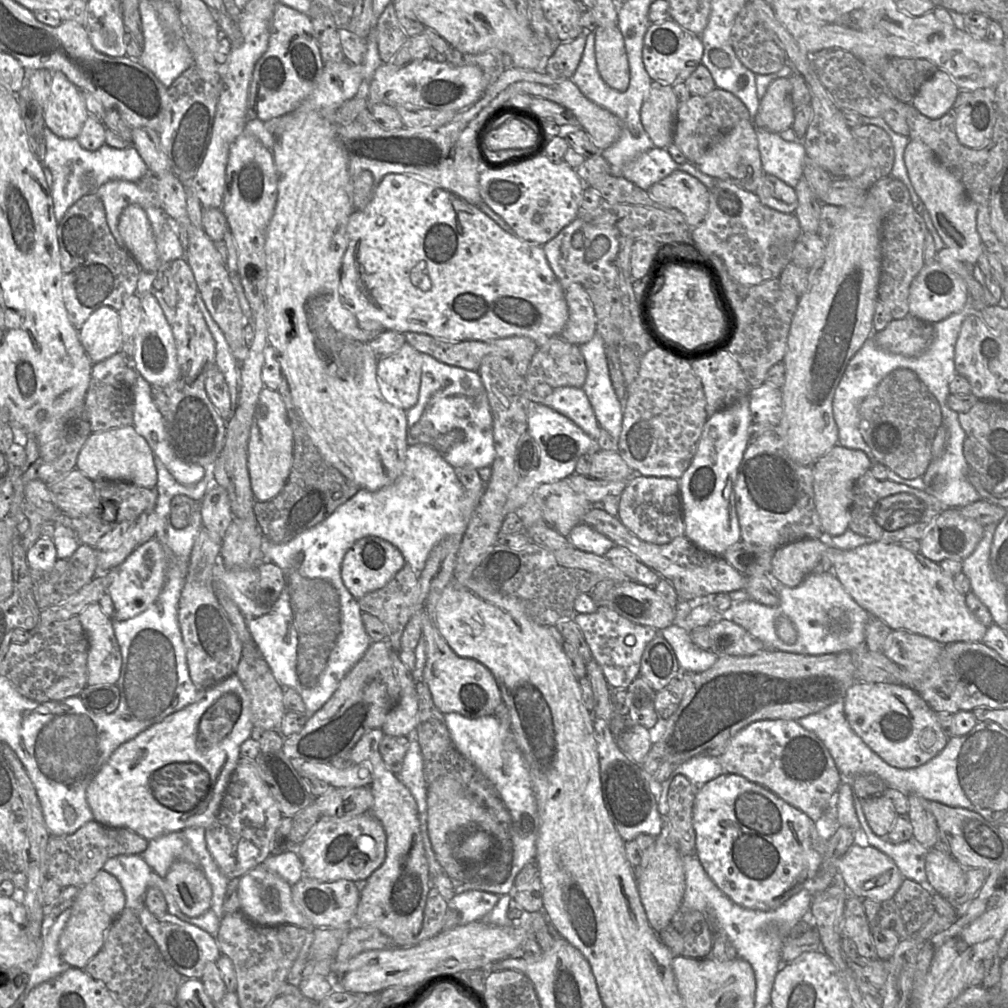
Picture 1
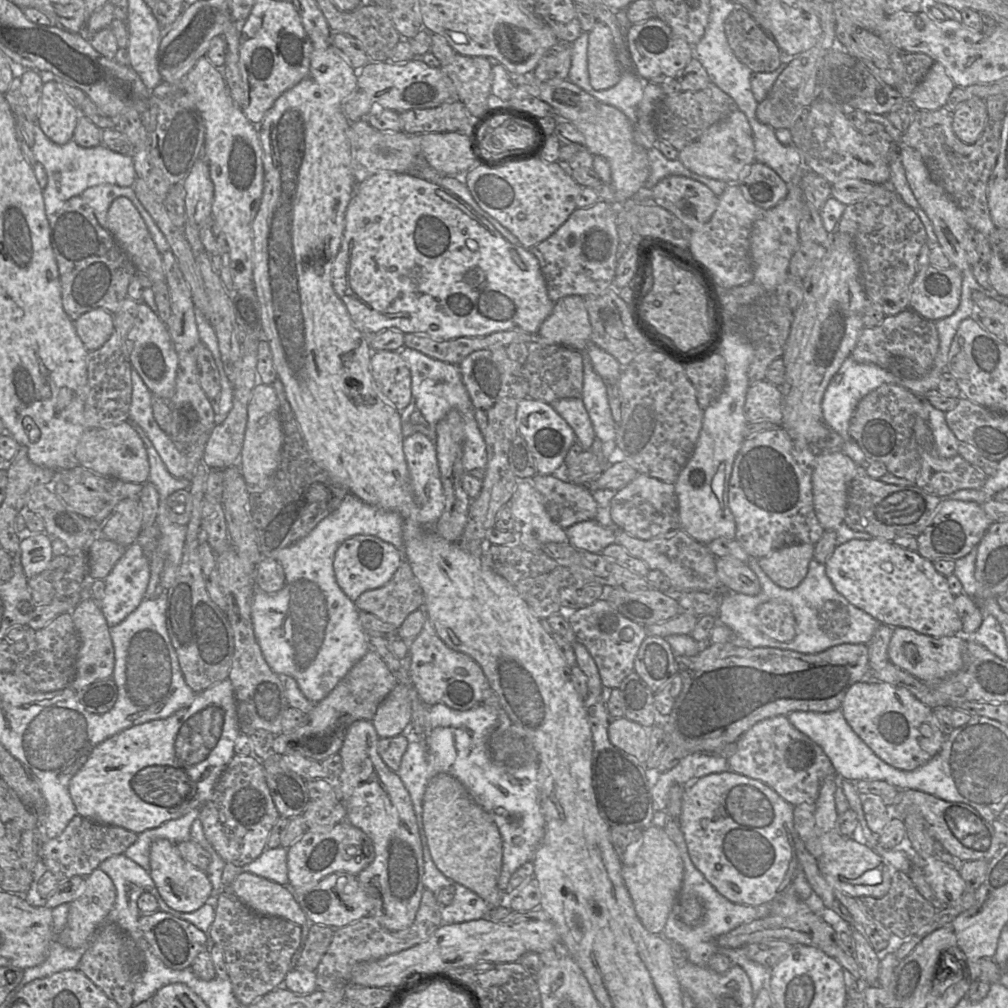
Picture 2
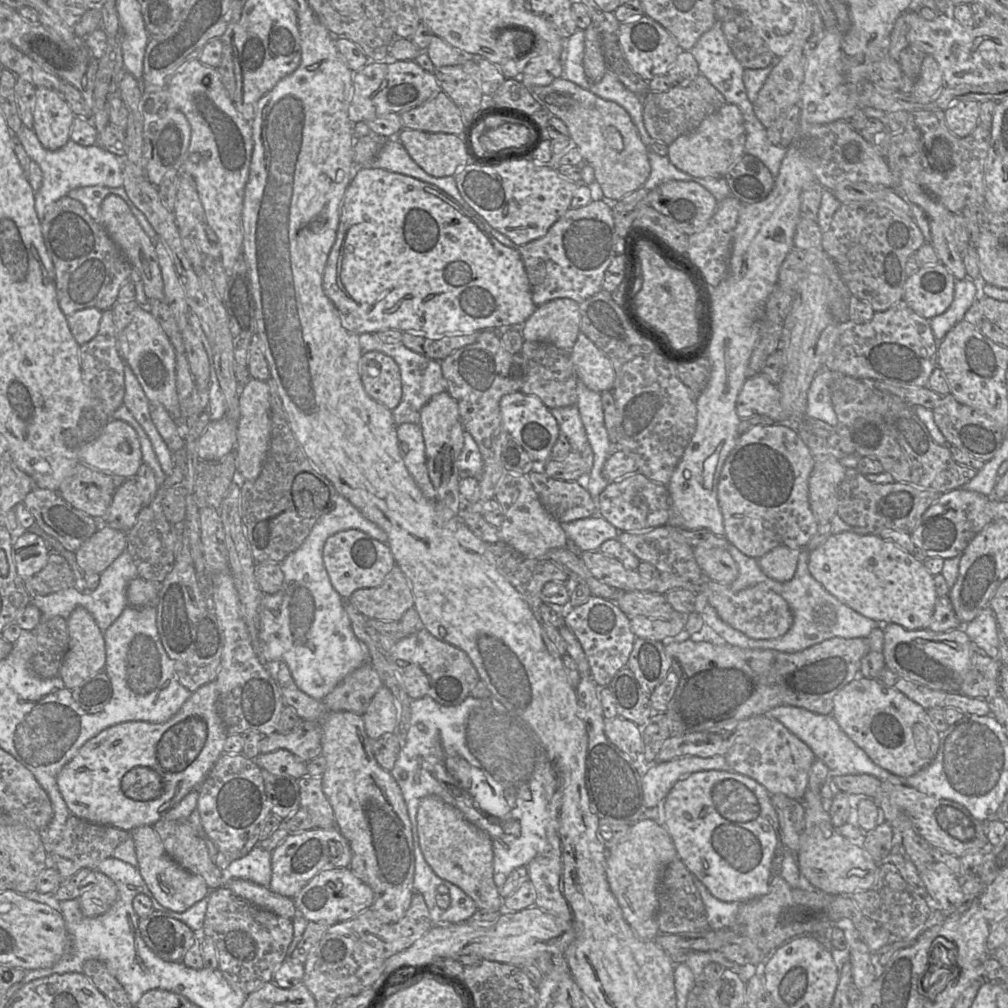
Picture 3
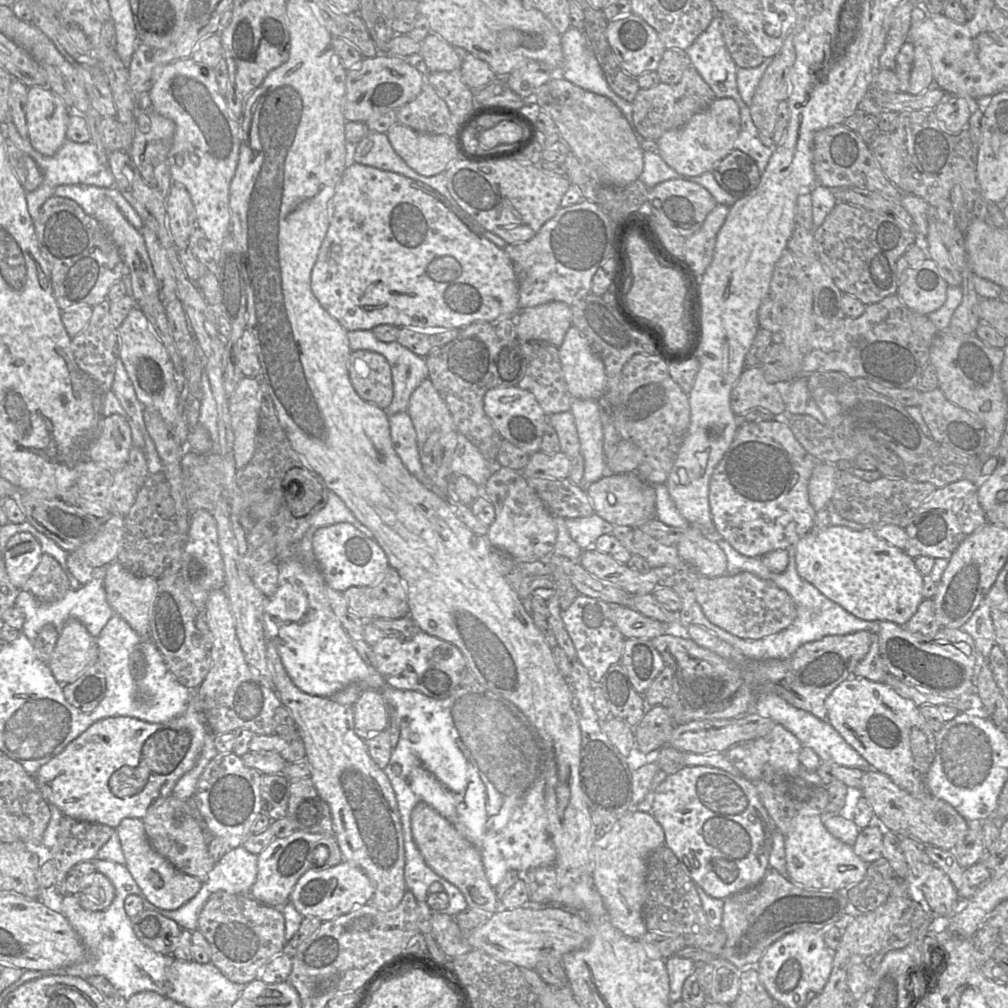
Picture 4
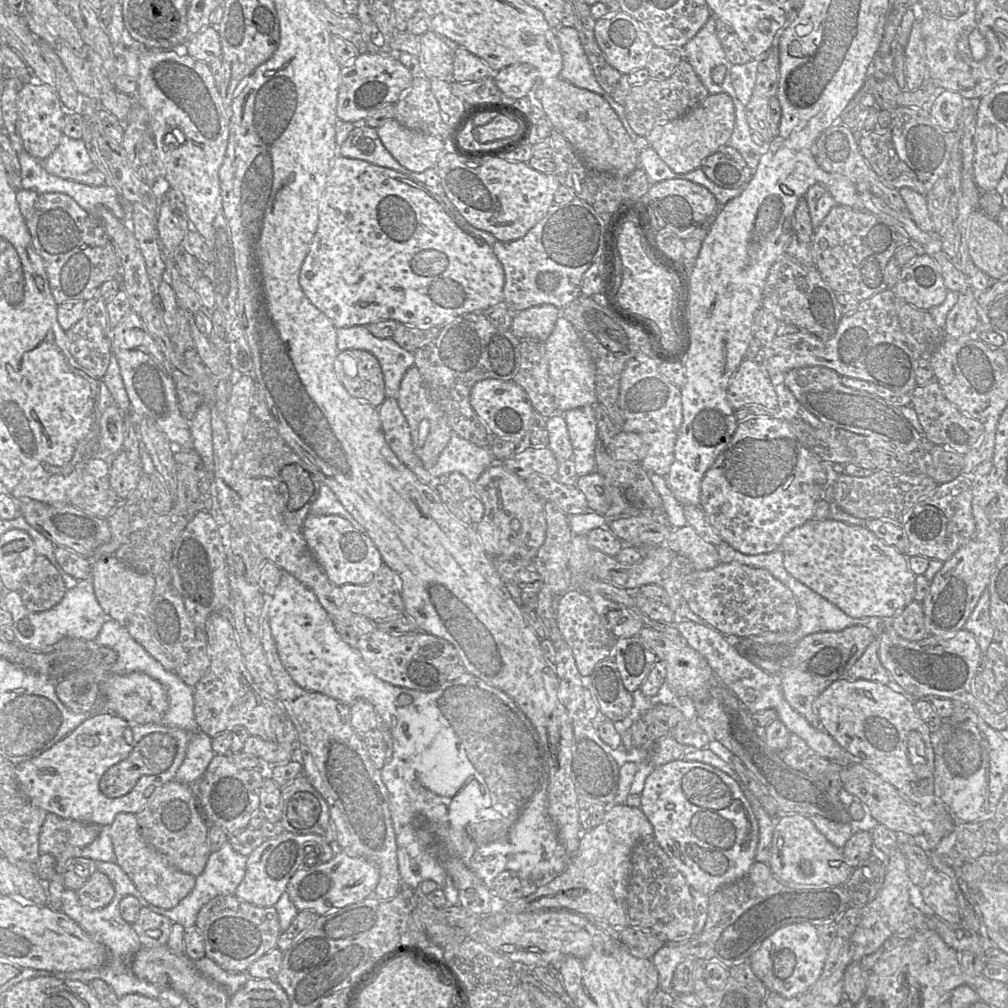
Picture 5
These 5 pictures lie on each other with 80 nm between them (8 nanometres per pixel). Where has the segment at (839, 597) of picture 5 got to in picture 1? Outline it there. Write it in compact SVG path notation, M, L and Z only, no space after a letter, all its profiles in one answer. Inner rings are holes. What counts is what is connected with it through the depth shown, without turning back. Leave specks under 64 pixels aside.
M873 541L851 550L840 550L833 547L830 547L829 550L831 550L832 572L840 581L846 592L860 607L866 610L871 616L882 620L892 631L905 630L911 633L931 638L944 645L955 642L982 642L988 627L978 621L976 617L970 612L965 602L965 595L960 593L956 589L953 577L947 575L941 569L939 563L931 561L919 552L911 552L896 543L883 543Z

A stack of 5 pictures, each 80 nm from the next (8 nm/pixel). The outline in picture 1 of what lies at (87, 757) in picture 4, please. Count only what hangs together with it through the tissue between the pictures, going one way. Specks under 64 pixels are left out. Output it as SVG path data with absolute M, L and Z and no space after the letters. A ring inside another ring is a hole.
M232 674L204 691L195 703L169 715L163 721L147 728L133 739L120 745L112 753L107 762L91 780L86 791L86 800L93 813L94 821L111 828L126 828L142 836L147 841L158 838L164 834L183 831L191 827L202 827L206 829L215 821L230 777L241 757L240 746L245 740L250 738L253 728L249 695L239 678L235 674Z

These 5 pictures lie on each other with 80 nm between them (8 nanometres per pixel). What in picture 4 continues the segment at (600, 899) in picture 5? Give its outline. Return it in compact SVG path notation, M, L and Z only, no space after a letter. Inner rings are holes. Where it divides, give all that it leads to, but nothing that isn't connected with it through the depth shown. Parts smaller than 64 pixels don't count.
M639 810L619 819L612 830L592 847L593 881L608 910L610 921L621 932L640 939L648 929L643 918L645 877L649 855L665 845L665 835L651 813Z

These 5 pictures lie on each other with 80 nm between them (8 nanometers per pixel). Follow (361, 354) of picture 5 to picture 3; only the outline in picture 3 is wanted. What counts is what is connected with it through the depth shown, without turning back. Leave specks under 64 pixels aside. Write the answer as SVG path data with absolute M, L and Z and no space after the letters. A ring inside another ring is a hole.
M365 351L359 360L359 374L367 394L389 409L394 409L402 397L399 365L389 355Z

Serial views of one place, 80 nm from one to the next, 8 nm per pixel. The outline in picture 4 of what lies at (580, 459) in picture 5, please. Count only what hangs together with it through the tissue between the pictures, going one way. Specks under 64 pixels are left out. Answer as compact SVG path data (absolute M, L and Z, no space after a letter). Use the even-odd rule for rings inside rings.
M573 398L569 410L574 417L580 454L584 459L584 474L579 486L586 488L604 476L615 475L608 471L603 451L603 429L596 400Z

